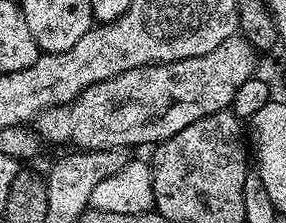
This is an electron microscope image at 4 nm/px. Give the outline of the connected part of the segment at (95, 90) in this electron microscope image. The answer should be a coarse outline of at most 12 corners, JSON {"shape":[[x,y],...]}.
{"shape":[[231,35],[34,120],[45,144],[159,145],[231,108],[258,52]]}

